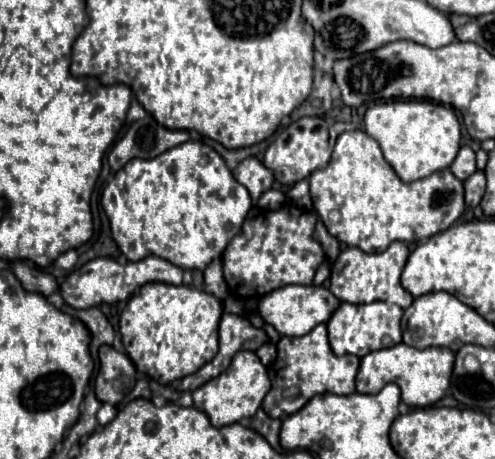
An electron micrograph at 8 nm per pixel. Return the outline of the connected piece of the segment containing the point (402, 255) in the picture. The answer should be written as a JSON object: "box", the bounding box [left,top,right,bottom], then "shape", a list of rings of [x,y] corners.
{"box":[330,242,412,308],"shape":[[[392,242],[384,252],[374,252],[366,254],[360,248],[344,248],[332,268],[332,278],[330,278],[330,292],[340,300],[340,302],[350,302],[350,304],[370,304],[376,300],[388,302],[388,304],[398,304],[400,308],[408,308],[412,304],[412,294],[406,292],[400,284],[400,274],[408,258],[408,246],[404,242]]]}

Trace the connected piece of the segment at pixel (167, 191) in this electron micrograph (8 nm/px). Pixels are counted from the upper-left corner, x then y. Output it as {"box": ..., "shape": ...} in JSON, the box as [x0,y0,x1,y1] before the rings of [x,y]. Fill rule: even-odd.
{"box":[102,142,252,270],"shape":[[[184,142],[152,160],[130,160],[102,192],[102,208],[110,220],[112,238],[128,260],[160,256],[184,270],[204,270],[240,232],[252,206],[248,190],[238,184],[224,158],[202,142]]]}

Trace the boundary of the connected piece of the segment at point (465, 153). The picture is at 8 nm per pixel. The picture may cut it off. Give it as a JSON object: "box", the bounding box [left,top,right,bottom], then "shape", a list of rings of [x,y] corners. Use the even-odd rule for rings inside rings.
{"box":[450,146,476,180],"shape":[[[462,146],[460,152],[458,152],[458,156],[456,156],[456,160],[452,162],[450,170],[452,170],[452,174],[458,180],[466,180],[470,174],[474,174],[476,172],[476,158],[474,158],[472,148]]]}

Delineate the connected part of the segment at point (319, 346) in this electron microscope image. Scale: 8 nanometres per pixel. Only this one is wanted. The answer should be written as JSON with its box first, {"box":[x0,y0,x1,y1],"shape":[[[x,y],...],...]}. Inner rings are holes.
{"box":[262,324,360,418],"shape":[[[318,324],[312,332],[300,338],[280,338],[278,342],[278,356],[274,362],[274,376],[272,376],[272,388],[264,398],[262,408],[270,418],[284,418],[294,412],[298,412],[312,396],[332,392],[332,394],[354,394],[354,380],[358,374],[358,364],[360,358],[338,358],[330,344],[328,344],[328,332],[326,324]],[[294,388],[298,394],[296,396],[282,396],[284,390]]]}

